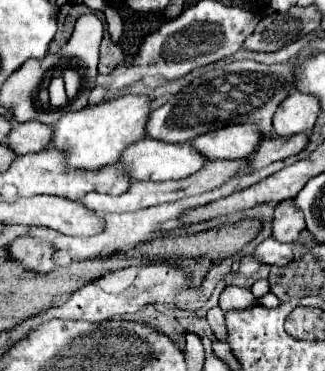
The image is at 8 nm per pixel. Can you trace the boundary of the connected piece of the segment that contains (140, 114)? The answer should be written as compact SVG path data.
M124 95L112 101L102 101L98 105L88 105L82 111L64 113L52 127L52 141L48 149L62 151L70 169L98 171L118 161L118 153L122 153L126 145L132 145L132 141L146 137L142 133L142 121L146 121L148 113L150 99L140 95Z

